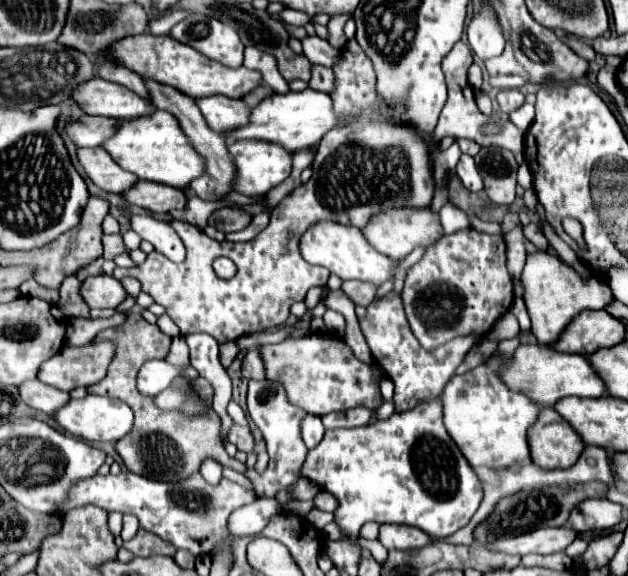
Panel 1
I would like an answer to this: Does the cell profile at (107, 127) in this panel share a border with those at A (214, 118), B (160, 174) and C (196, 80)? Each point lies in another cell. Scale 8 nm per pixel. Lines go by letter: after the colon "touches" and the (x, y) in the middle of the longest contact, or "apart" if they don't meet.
A: apart
B: touches (115, 134)
C: apart

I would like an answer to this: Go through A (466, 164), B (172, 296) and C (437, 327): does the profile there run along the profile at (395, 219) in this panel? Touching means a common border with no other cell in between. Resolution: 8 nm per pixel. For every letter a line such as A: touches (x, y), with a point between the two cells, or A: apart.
A: apart
B: touches (394, 209)
C: touches (435, 242)

